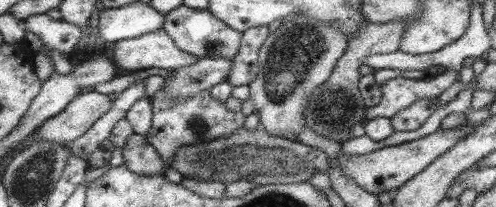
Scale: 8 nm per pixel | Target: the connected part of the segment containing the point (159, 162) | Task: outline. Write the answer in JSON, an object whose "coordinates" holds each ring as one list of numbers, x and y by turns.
{"coordinates":[[131,133,122,146,124,165,128,170,145,176,164,176,167,162,160,157,160,153,148,142,148,139,139,134]]}

